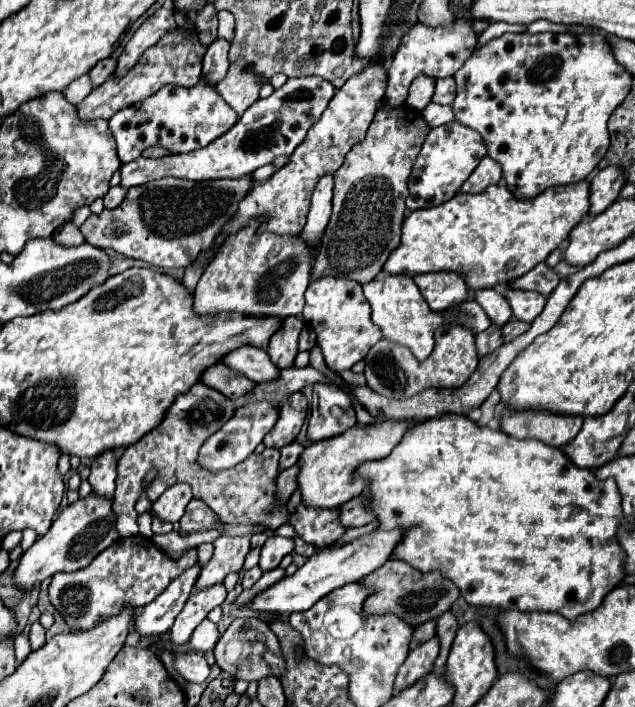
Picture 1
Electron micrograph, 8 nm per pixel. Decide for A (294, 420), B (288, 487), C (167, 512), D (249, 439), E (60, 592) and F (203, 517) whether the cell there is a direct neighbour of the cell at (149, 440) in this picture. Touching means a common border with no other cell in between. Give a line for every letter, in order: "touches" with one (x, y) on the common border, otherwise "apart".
A: touches (273, 447)
B: touches (276, 490)
C: touches (172, 485)
D: touches (211, 435)
E: touches (129, 536)
F: touches (208, 507)

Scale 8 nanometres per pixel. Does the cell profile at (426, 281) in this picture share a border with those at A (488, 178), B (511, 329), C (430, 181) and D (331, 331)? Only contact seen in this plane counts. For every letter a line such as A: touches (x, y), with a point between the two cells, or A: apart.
A: apart
B: apart
C: apart
D: apart

